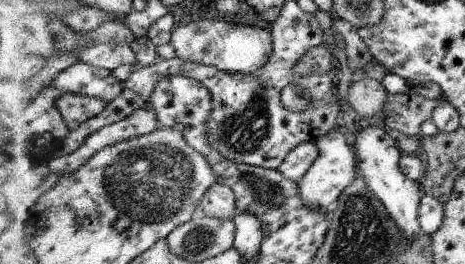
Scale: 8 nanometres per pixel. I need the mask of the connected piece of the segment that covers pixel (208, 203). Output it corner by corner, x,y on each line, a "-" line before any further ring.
218,183
208,192
201,208
203,215
213,218
235,218
239,204
236,191
224,183

